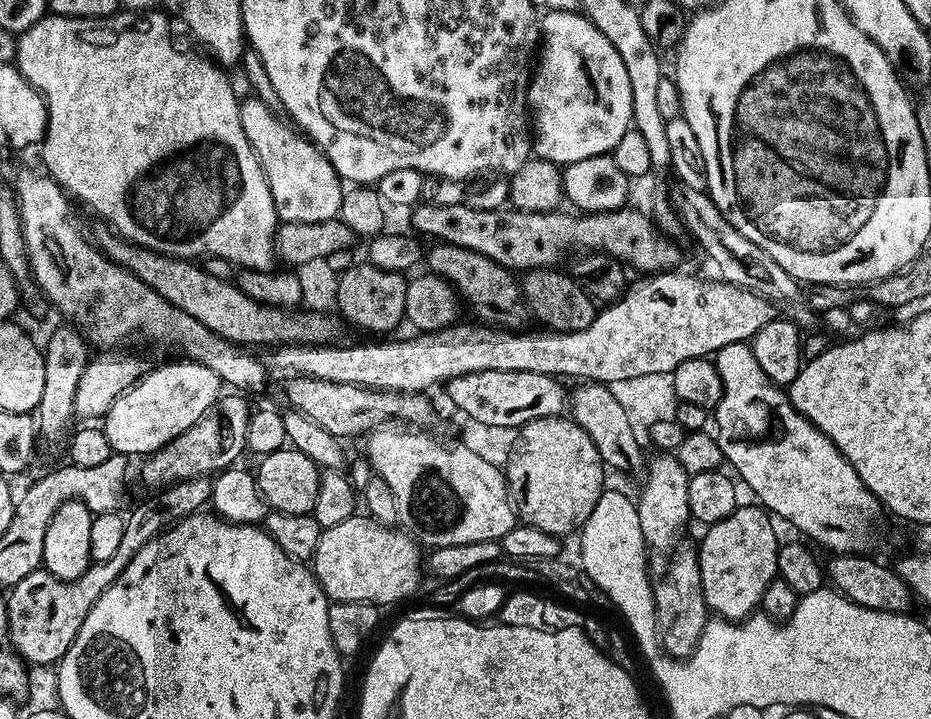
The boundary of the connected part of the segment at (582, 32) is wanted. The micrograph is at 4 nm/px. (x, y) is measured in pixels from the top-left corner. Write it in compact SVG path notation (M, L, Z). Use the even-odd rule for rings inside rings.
M579 11L549 12L539 17L542 43L528 86L531 142L535 155L558 165L573 164L582 158L594 158L611 153L618 146L618 138L626 134L632 123L630 78L624 73L618 50Z

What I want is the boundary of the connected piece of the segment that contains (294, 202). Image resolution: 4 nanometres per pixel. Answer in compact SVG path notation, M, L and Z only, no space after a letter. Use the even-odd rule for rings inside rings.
M255 98L240 101L240 117L242 130L246 130L246 138L266 174L277 217L290 222L337 219L346 188L323 152L287 119L272 113L265 102Z

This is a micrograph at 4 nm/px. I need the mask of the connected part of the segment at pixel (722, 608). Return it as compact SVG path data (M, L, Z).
M741 503L728 517L707 525L698 543L702 594L709 609L721 619L737 621L753 615L760 608L766 586L778 576L776 563L781 541L776 540L773 517L763 507L752 504Z

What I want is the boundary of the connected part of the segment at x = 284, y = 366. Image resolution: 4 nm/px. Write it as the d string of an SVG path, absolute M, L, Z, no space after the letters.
M673 270L671 272L654 272L651 274L641 275L640 280L636 280L625 287L624 293L618 299L611 301L607 306L601 307L596 313L594 322L590 322L590 326L586 326L586 330L574 330L573 332L554 332L551 330L539 330L540 332L528 332L529 330L509 330L503 326L489 326L483 322L471 322L472 324L463 324L457 322L451 324L449 328L442 328L438 332L421 332L413 335L413 340L388 340L392 338L384 338L381 344L348 344L345 348L340 348L336 344L290 344L280 346L275 349L276 352L272 356L271 367L273 369L281 368L282 371L288 372L292 376L309 376L310 378L322 378L326 382L334 382L335 384L353 384L362 388L371 388L374 392L418 392L427 393L427 388L432 388L435 384L440 386L447 385L448 381L458 378L462 374L474 374L482 370L514 370L515 372L525 372L526 374L546 374L547 376L555 376L557 378L565 378L564 376L573 376L576 382L591 382L594 384L606 384L613 386L618 382L625 382L626 379L641 377L646 374L657 374L661 372L673 372L676 367L682 365L687 359L698 359L700 357L711 357L718 350L722 350L722 346L730 346L734 342L751 341L754 334L758 334L758 330L762 330L762 326L766 326L766 322L777 319L777 309L766 298L762 298L758 294L754 294L750 290L746 290L742 286L734 286L733 284L725 284L719 278L713 280L700 281L696 276L683 276L683 271Z

